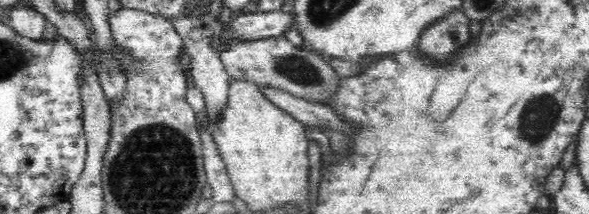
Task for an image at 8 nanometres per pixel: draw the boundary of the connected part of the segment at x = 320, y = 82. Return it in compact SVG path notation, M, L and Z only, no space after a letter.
M282 37L227 42L218 54L232 81L254 81L258 85L283 89L311 102L326 103L326 99L334 93L335 87L342 79L330 62L326 62L318 54L296 47Z

